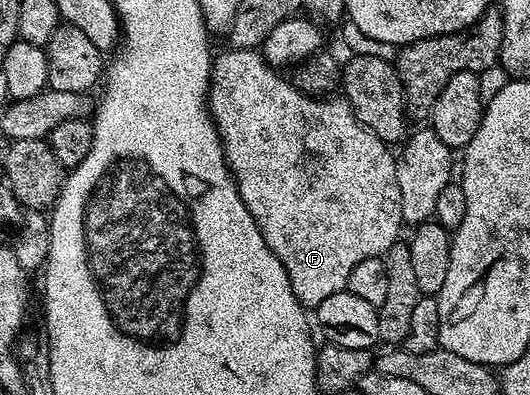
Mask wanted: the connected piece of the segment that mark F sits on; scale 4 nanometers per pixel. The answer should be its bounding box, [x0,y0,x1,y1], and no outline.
[207,48,402,308]

